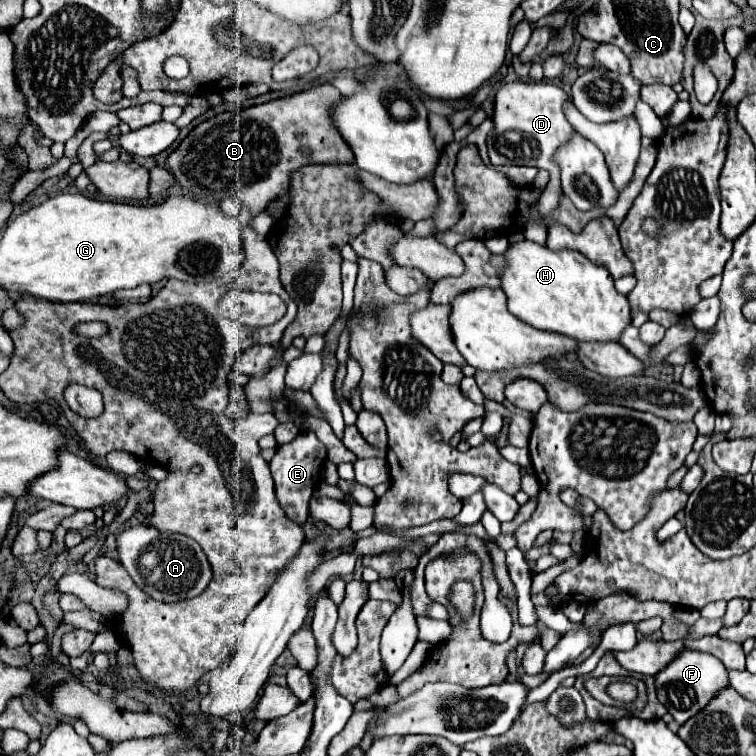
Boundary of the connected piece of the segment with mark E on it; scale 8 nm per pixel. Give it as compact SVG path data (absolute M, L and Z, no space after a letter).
M302 432L292 442L278 446L274 458L270 460L270 472L274 478L278 502L282 504L286 516L300 524L304 524L308 518L308 500L322 479L326 455L324 444L312 432Z

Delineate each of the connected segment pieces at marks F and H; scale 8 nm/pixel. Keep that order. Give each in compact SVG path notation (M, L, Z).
M684 648L676 654L674 660L666 668L662 668L656 676L656 696L666 706L666 710L674 716L678 724L684 724L688 718L692 718L696 712L700 712L714 696L714 692L728 686L726 680L726 666L716 658L708 656L696 650Z
M520 240L508 244L502 256L506 264L500 280L508 298L508 310L522 322L538 330L590 342L618 342L622 328L630 324L628 298L616 290L610 272L592 264L578 250L550 250L532 240Z

